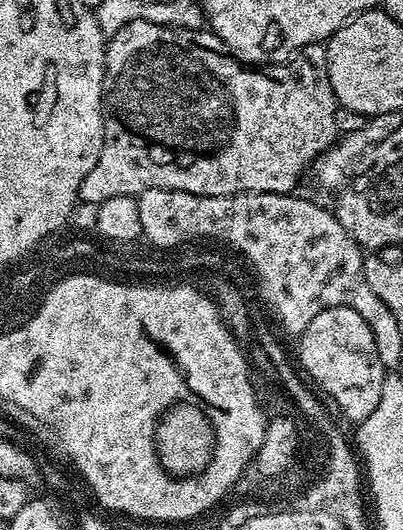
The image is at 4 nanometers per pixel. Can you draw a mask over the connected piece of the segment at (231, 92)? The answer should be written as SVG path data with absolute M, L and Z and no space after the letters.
M133 20L133 24L125 24L121 32L117 32L105 46L103 56L103 147L101 156L93 162L93 169L85 180L81 180L79 202L104 202L112 196L130 194L138 196L149 188L165 188L193 192L201 196L217 196L227 198L230 194L290 194L295 185L302 180L315 165L315 161L330 146L335 145L340 137L334 112L337 103L335 93L327 71L327 47L324 43L314 42L303 46L286 62L274 64L248 64L233 53L210 29L177 30L173 26L158 26L145 20Z

